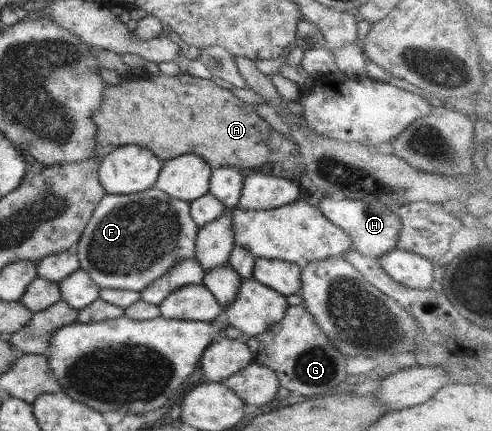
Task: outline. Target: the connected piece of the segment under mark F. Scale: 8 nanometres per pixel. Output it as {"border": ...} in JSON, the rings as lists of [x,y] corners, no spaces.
{"border":[[[150,189],[126,195],[106,194],[96,205],[82,238],[75,244],[82,270],[102,289],[124,289],[141,292],[152,281],[162,277],[182,259],[194,259],[199,225],[190,215],[189,202],[174,199],[161,189]]]}

